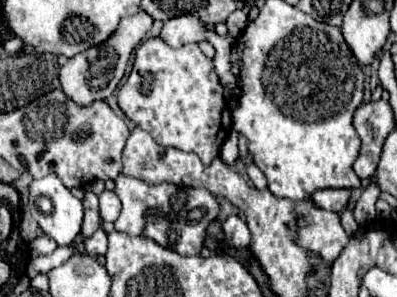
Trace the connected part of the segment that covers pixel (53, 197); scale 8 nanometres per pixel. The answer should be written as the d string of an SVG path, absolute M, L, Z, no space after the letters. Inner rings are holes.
M45 176L41 180L33 180L29 204L33 218L43 228L47 236L51 236L59 246L69 246L81 234L83 224L83 204L75 198L57 176ZM45 196L53 204L51 214L43 214L37 208L37 200Z

